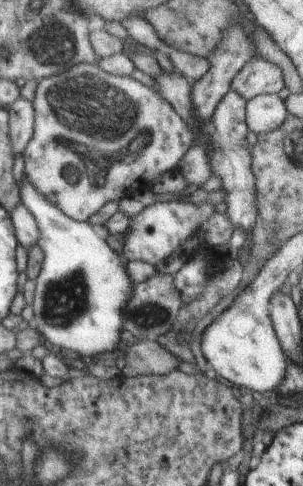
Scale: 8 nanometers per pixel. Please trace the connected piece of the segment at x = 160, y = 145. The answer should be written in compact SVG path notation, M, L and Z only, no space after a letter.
M83 63L69 72L59 73L59 76L49 74L49 78L41 82L37 90L37 100L35 100L35 136L24 150L24 172L32 180L33 186L36 187L49 202L57 205L66 215L75 218L78 221L86 221L97 214L107 202L119 202L124 196L133 194L135 190L145 192L151 190L153 182L159 180L167 172L179 173L179 162L181 158L189 152L189 148L195 143L194 132L188 125L188 122L177 112L174 107L158 90L143 85L139 80L129 76L112 75L105 72L99 64Z

